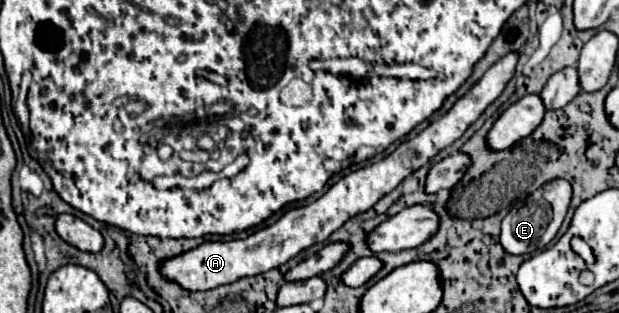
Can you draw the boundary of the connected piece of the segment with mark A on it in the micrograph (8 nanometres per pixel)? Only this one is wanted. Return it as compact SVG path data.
M510 51L500 61L496 61L484 77L462 97L456 101L456 105L438 121L430 123L420 135L414 139L404 141L398 145L394 153L384 157L382 161L376 161L372 165L366 165L346 177L342 177L336 185L332 185L320 199L316 199L312 205L292 209L284 213L274 225L264 227L250 235L248 239L232 239L232 241L216 241L216 243L204 243L188 253L182 253L174 259L168 259L162 263L162 273L166 279L172 279L180 283L188 291L206 291L214 289L218 285L234 283L242 277L260 275L270 269L276 269L296 257L300 251L312 247L314 243L326 241L336 229L340 229L350 217L364 213L372 209L378 199L382 199L386 193L394 191L400 181L404 181L410 173L426 165L434 155L438 155L442 149L450 147L456 139L464 135L464 131L484 113L484 109L500 97L506 83L514 77L516 63L518 63L518 51Z

